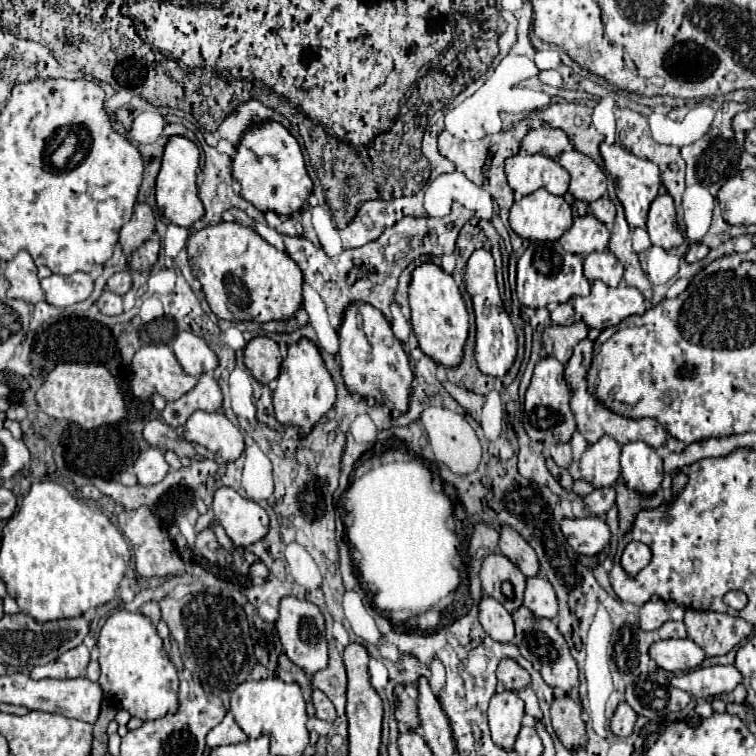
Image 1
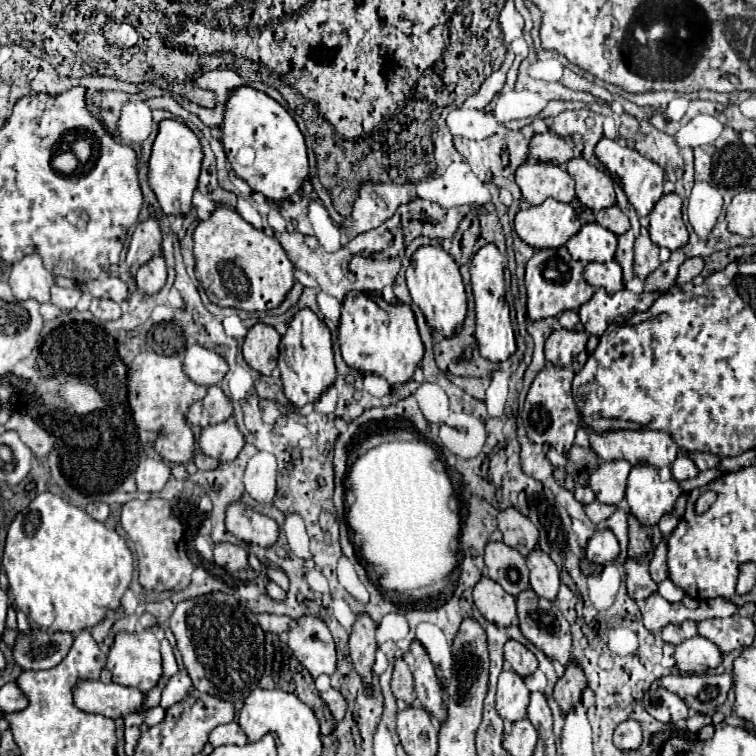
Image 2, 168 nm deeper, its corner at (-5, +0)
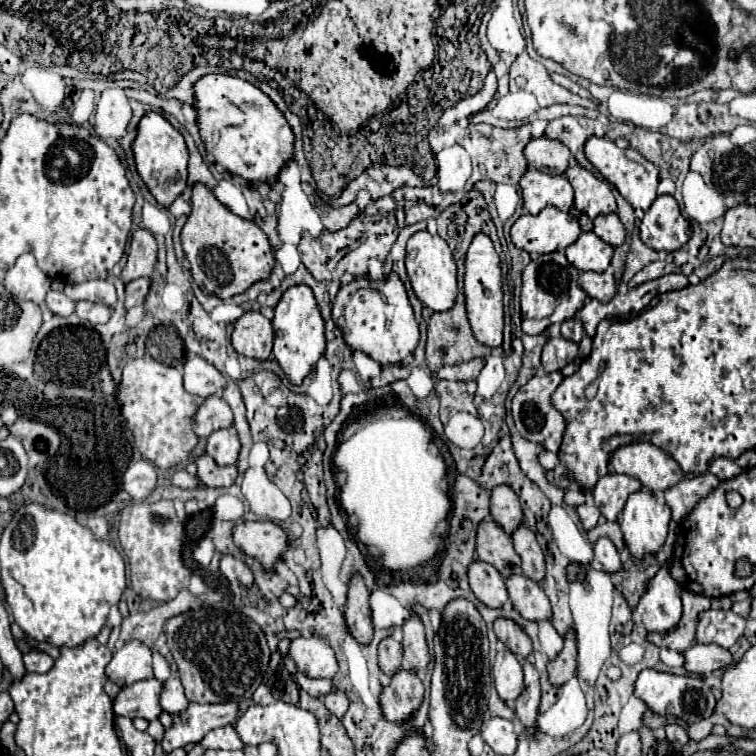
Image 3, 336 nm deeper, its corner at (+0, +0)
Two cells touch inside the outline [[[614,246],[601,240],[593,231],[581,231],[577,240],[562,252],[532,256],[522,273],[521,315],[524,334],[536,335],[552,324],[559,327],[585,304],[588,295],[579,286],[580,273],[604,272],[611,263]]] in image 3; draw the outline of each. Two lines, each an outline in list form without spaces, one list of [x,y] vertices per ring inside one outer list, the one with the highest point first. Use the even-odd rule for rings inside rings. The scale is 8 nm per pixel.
[[[581,231],[577,240],[564,250],[566,258],[580,273],[604,272],[611,263],[614,246],[601,240],[593,231]]]
[[[564,251],[532,256],[522,273],[521,315],[524,334],[536,335],[552,324],[559,327],[585,304],[588,295],[579,286],[580,270],[570,264]]]

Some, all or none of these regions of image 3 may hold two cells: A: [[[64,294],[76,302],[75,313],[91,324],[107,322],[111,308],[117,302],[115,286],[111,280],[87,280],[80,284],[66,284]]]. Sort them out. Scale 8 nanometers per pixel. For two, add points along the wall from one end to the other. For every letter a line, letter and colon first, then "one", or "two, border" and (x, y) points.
A: two, border (76, 303), (85, 299), (104, 303), (108, 306)

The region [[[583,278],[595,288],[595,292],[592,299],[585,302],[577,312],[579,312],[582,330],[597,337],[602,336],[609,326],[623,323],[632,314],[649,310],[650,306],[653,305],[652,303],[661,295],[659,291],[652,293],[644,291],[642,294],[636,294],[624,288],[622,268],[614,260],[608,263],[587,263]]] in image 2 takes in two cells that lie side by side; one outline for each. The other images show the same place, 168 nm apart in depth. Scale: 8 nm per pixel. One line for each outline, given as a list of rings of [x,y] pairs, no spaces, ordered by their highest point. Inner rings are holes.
[[[590,262],[585,265],[583,278],[593,288],[603,288],[607,294],[615,294],[625,286],[622,268],[617,262]]]
[[[603,288],[595,289],[592,299],[578,309],[582,330],[589,335],[602,336],[607,328],[623,323],[632,314],[649,310],[661,295],[659,291],[636,294],[626,288],[607,294]]]

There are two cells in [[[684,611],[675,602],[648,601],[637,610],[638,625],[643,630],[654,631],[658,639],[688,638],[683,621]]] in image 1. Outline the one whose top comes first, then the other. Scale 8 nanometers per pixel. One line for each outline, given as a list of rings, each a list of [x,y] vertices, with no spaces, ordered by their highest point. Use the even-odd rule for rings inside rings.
[[[648,601],[637,610],[638,625],[643,630],[656,632],[663,624],[670,621],[682,621],[684,609],[675,602]]]
[[[684,621],[666,622],[656,632],[658,639],[682,639],[688,638]]]

